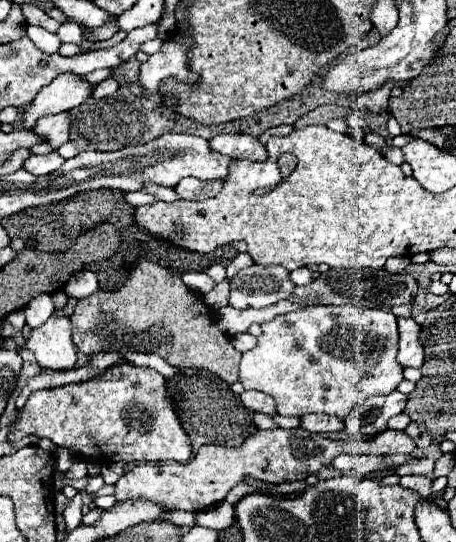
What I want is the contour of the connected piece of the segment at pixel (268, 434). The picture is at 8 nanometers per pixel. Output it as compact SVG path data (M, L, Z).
M257 429L239 449L203 445L197 455L187 465L137 465L127 475L115 483L117 501L127 499L149 499L163 503L173 509L183 511L203 511L213 503L221 503L225 495L247 477L267 481L267 483L289 483L301 481L317 473L321 467L329 465L339 453L358 453L361 455L409 455L415 449L413 439L405 431L391 431L377 435L375 439L351 437L349 441L331 441L323 435L309 433L305 429Z

